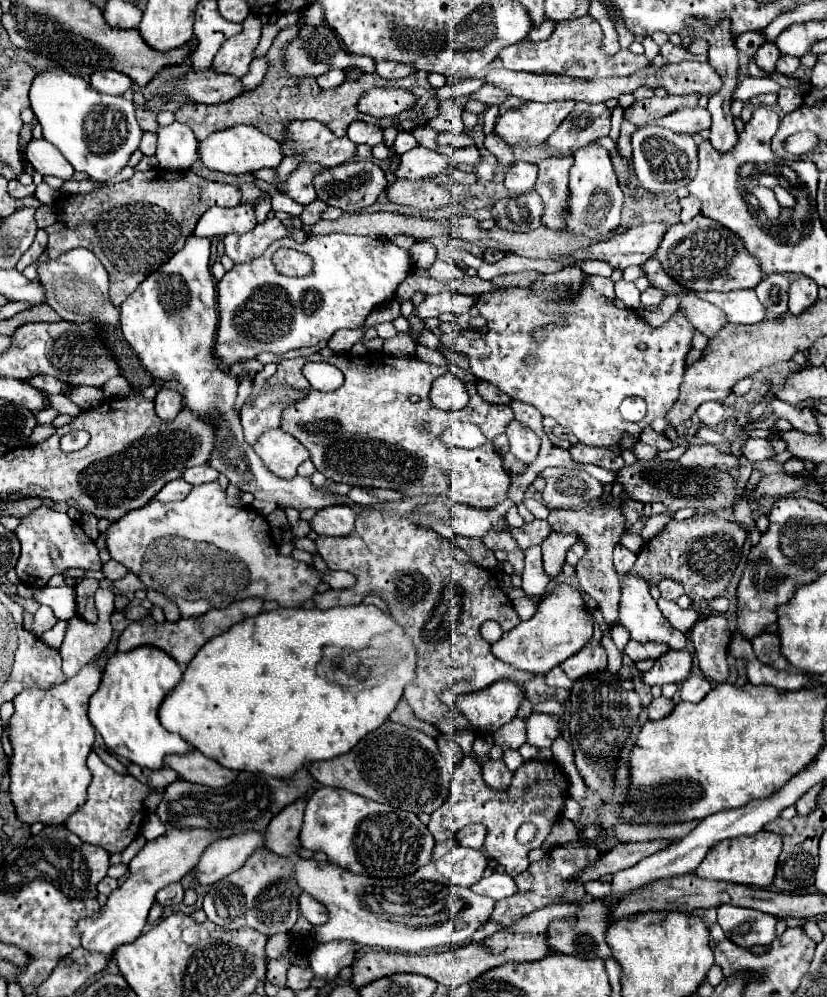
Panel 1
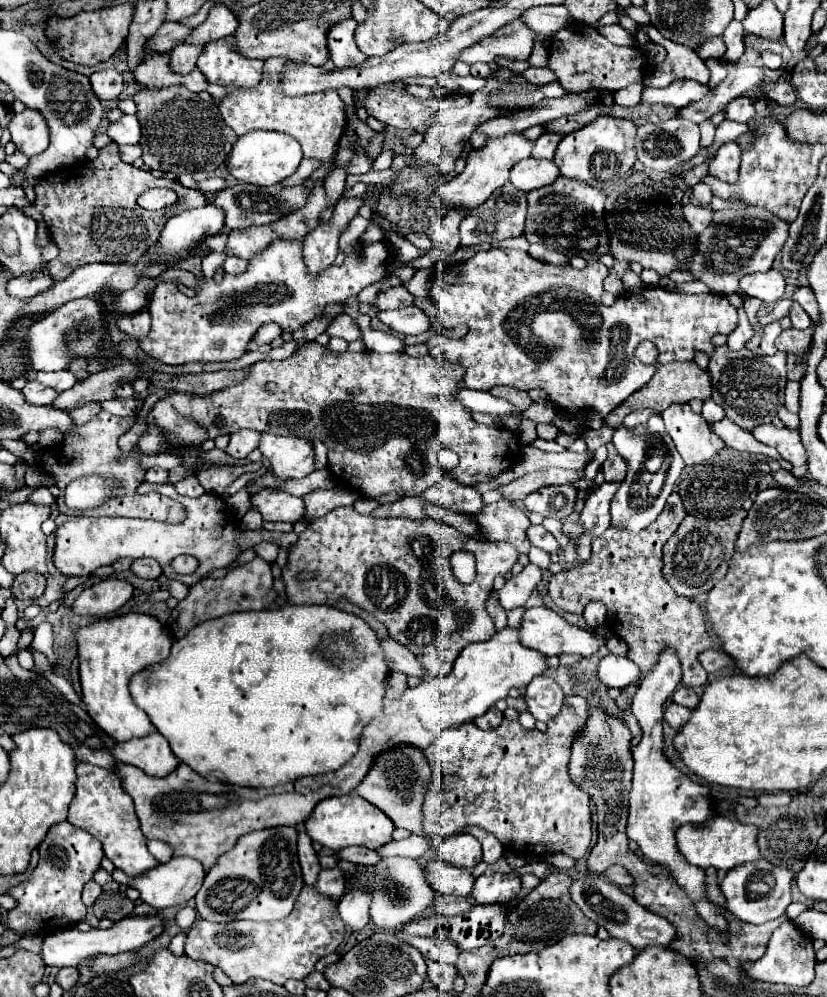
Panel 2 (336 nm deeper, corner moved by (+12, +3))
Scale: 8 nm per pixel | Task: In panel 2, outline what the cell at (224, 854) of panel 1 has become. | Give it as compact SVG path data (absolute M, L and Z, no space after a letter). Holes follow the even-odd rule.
M175 857L165 865L157 865L157 869L153 869L149 873L141 873L141 877L129 877L127 873L121 873L121 869L115 869L111 873L111 877L117 883L135 887L141 895L141 901L145 901L153 909L165 909L165 907L173 907L173 905L183 905L189 899L193 899L203 883L205 873L203 873L203 867L199 861L189 859L189 857Z

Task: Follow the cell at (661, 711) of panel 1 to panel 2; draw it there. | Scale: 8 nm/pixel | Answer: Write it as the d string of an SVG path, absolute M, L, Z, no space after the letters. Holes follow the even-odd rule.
M671 703L665 711L665 721L673 727L673 729L679 729L679 725L685 725L685 721L691 717L691 709L687 707L681 707L677 703Z

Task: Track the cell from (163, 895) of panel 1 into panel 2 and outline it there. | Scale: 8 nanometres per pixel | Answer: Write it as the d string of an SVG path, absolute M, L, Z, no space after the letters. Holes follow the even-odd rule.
M79 763L75 773L77 773L77 793L69 805L67 819L75 827L81 827L89 831L93 837L97 837L103 845L105 857L111 859L117 869L129 875L139 875L159 865L157 859L147 851L147 839L139 829L139 819L135 815L133 801L121 789L117 775L109 769L101 769L89 763Z

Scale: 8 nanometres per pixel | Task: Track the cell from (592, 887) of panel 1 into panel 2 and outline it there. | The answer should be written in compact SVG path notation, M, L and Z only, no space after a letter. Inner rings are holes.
M609 867L609 869L605 871L605 877L607 877L609 881L621 885L621 887L629 887L629 885L635 883L633 877L629 877L629 871L627 871L625 867Z

